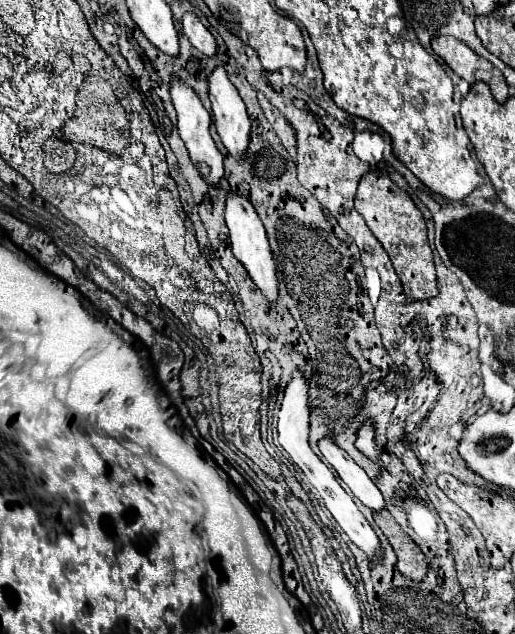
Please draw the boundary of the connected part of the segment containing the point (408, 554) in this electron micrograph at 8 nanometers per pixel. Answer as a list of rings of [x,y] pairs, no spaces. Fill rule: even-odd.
[[[388,511],[374,513],[374,521],[382,529],[382,533],[388,537],[392,549],[396,551],[400,573],[412,581],[420,581],[426,575],[428,561],[424,553],[418,549],[418,545],[402,531],[402,527],[394,521],[394,517]]]

